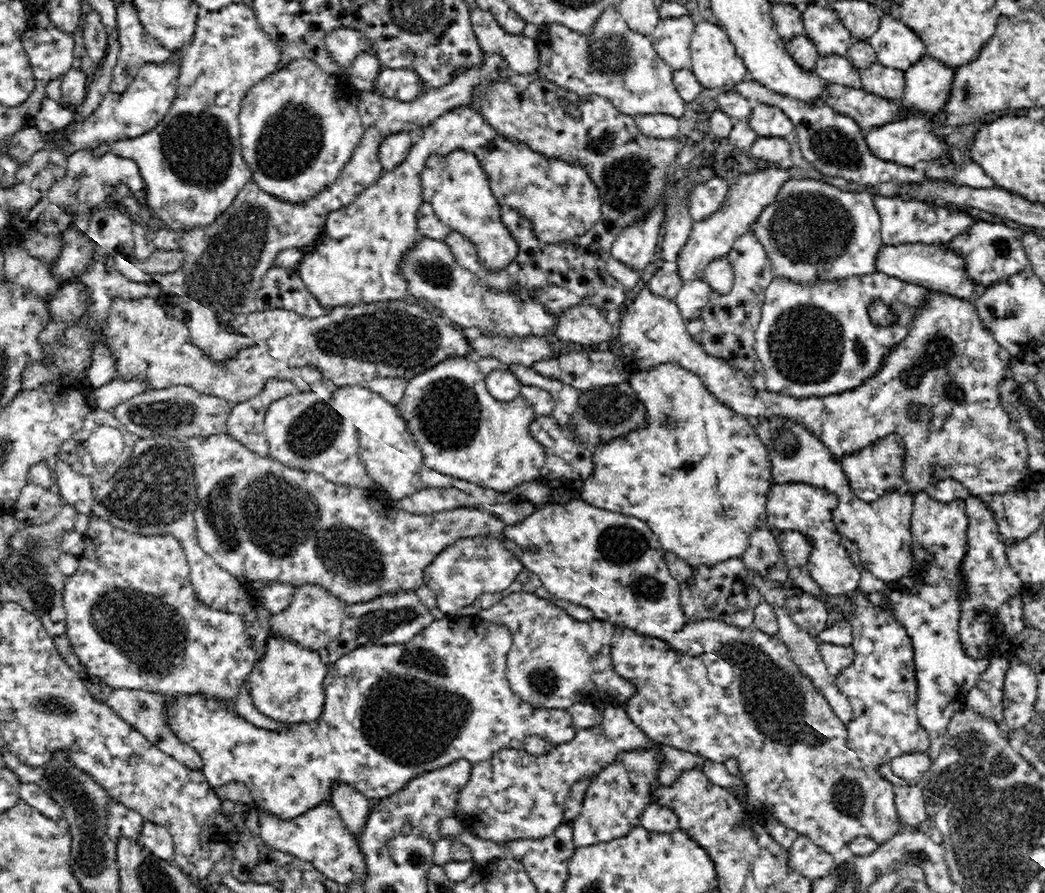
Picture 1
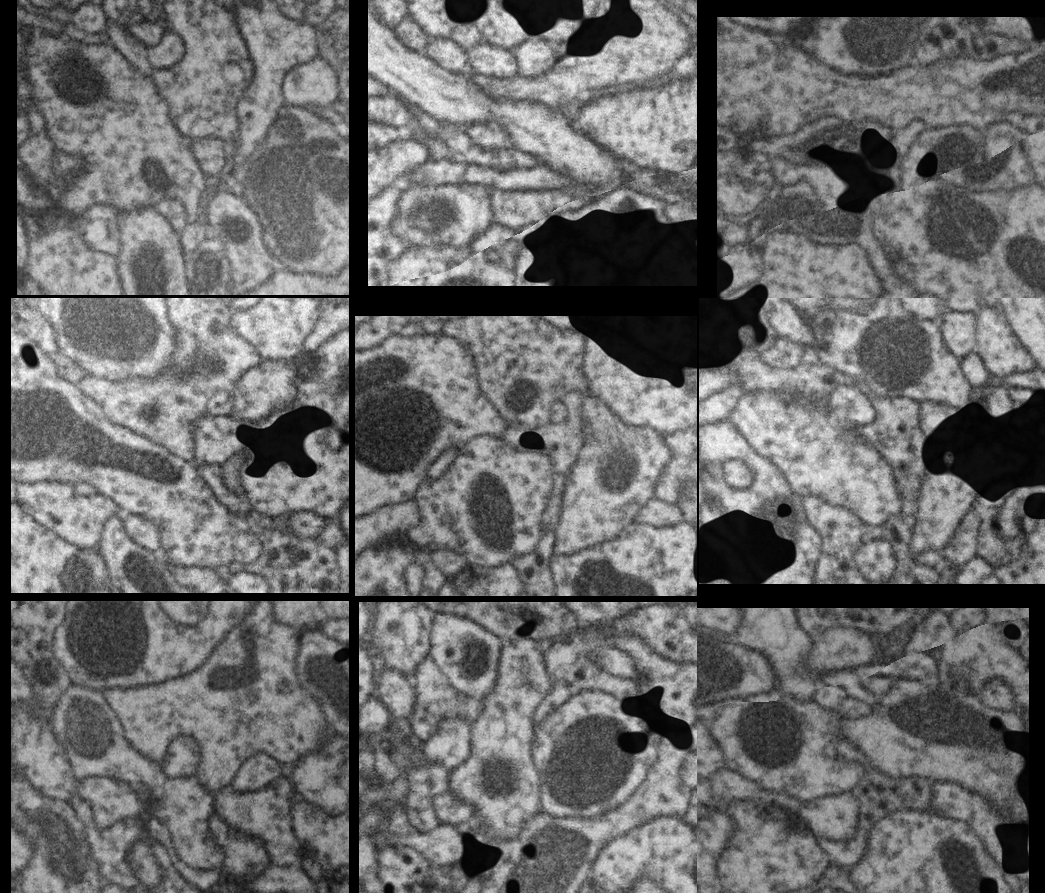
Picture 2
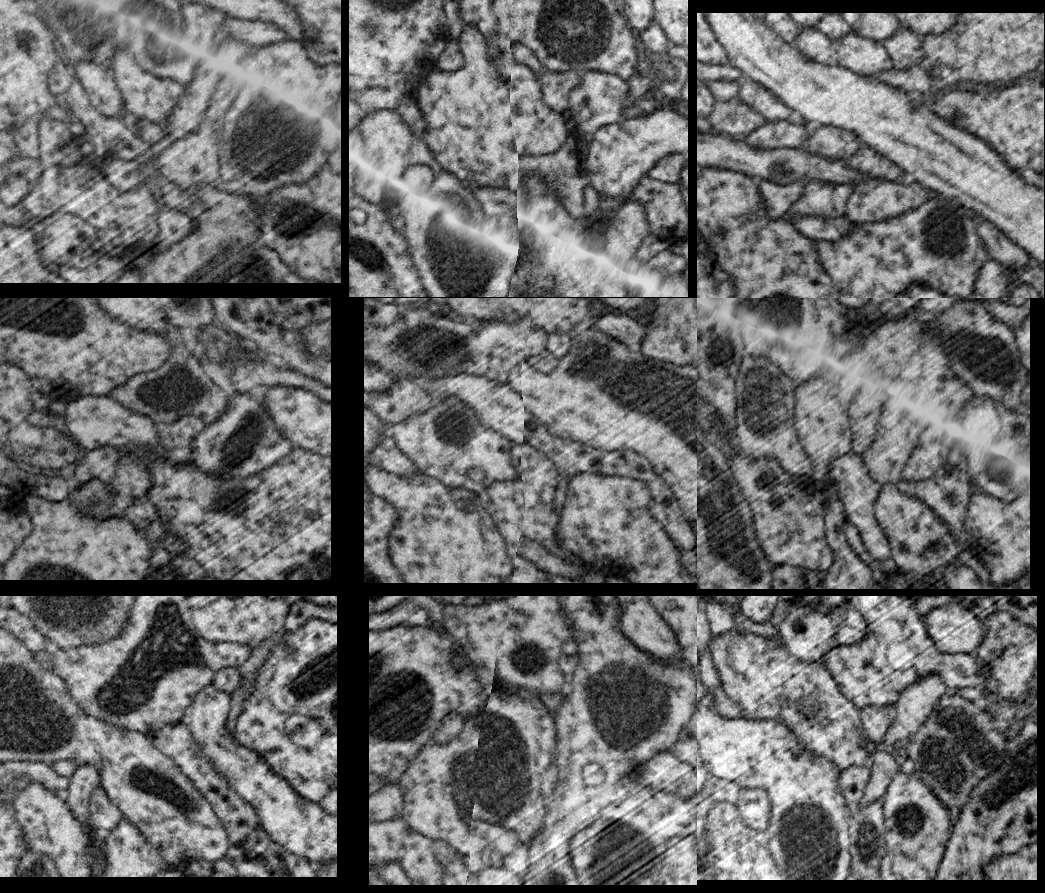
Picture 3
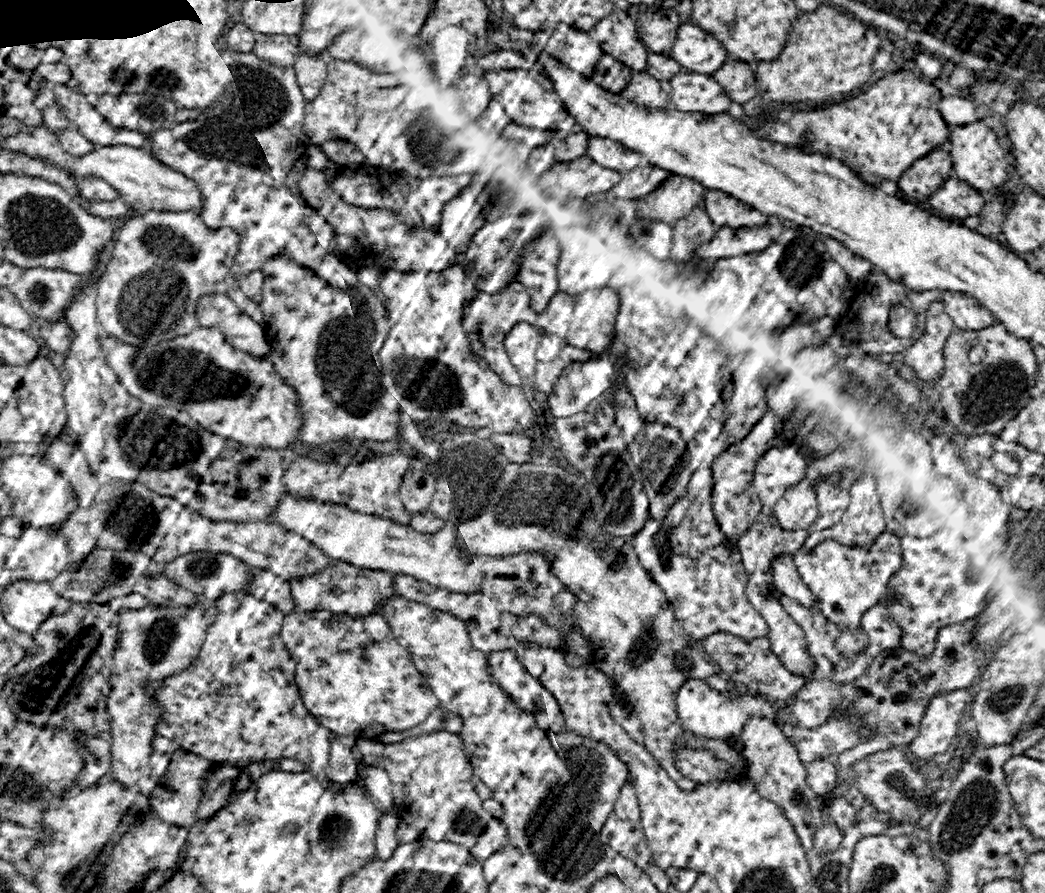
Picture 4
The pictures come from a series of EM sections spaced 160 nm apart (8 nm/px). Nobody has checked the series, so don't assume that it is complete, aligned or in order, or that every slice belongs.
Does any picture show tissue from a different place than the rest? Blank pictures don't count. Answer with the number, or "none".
none

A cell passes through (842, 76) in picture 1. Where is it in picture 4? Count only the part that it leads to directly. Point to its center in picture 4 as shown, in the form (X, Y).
(643, 90)

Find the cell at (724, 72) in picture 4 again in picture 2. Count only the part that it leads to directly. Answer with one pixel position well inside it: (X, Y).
(534, 58)

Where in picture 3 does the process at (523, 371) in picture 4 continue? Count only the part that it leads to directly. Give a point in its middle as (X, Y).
(628, 228)

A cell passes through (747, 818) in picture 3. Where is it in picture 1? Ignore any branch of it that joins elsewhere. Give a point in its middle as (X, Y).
(806, 857)

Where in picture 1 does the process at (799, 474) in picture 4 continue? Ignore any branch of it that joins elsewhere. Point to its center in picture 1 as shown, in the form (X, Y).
(873, 473)

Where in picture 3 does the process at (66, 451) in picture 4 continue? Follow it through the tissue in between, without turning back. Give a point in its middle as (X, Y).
(180, 387)

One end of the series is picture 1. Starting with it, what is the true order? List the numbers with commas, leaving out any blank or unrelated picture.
1, 2, 3, 4

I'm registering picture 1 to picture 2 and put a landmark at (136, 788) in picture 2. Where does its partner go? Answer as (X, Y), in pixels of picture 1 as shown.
(829, 499)

